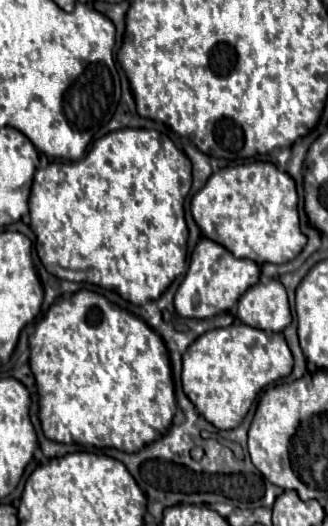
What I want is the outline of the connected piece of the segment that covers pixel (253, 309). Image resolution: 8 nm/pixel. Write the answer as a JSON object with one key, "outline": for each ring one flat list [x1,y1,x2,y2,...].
{"outline":[[269,280,267,284,259,282,257,286,251,286,239,298,235,316,249,326,281,332,291,322,291,310,283,284,279,280]]}

